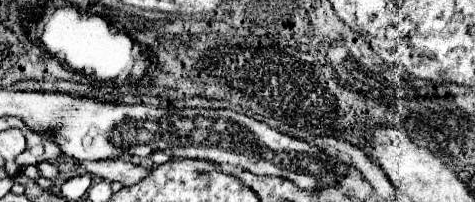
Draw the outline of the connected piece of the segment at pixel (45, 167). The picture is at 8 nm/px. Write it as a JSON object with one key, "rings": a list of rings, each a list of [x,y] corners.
{"rings":[[[49,161],[39,163],[37,169],[39,169],[39,173],[41,173],[45,179],[51,179],[51,181],[59,179],[59,169],[57,169],[57,165],[53,165],[53,163],[49,163]]]}

